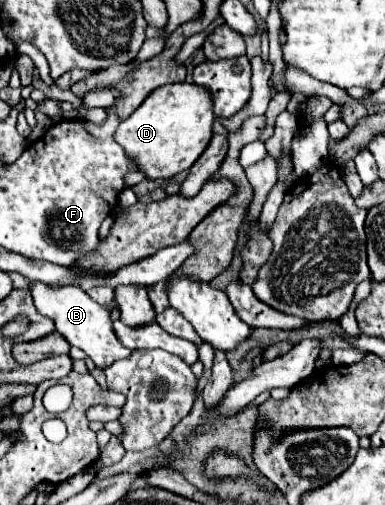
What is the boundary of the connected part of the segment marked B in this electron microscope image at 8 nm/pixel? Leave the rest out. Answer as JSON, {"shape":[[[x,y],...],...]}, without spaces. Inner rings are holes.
{"shape":[[[33,282],[31,296],[33,296],[33,304],[35,304],[37,312],[51,318],[55,322],[57,332],[71,346],[81,348],[95,362],[95,366],[105,368],[105,366],[113,364],[113,360],[129,356],[131,350],[119,344],[119,340],[111,328],[113,324],[111,324],[109,312],[103,310],[85,290],[81,290],[77,286],[49,286],[45,282]]]}

